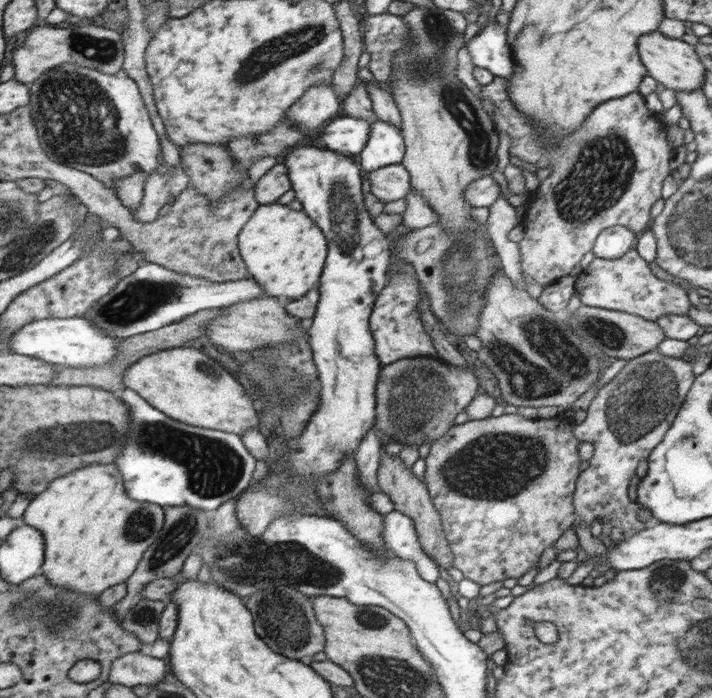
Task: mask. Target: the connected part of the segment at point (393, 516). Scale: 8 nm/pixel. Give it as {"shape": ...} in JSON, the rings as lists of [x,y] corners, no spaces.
{"shape":[[[395,510],[385,514],[383,538],[385,546],[393,556],[415,561],[419,575],[425,581],[434,584],[438,577],[437,567],[435,562],[421,550],[408,516]]]}

